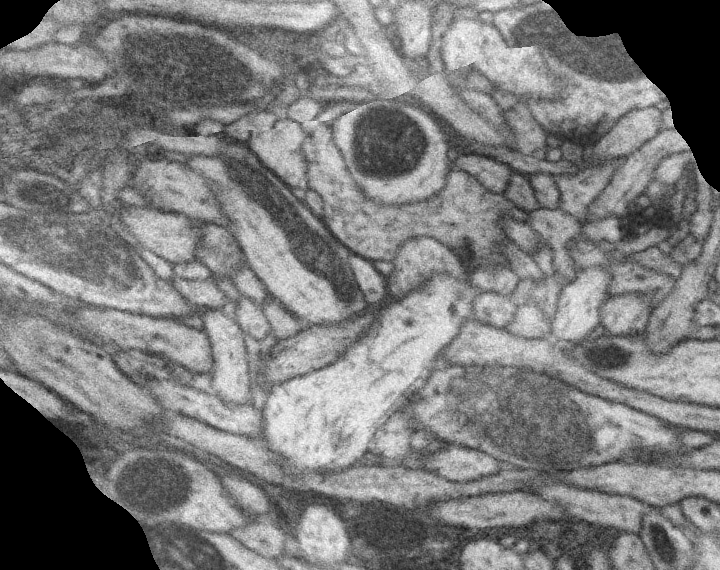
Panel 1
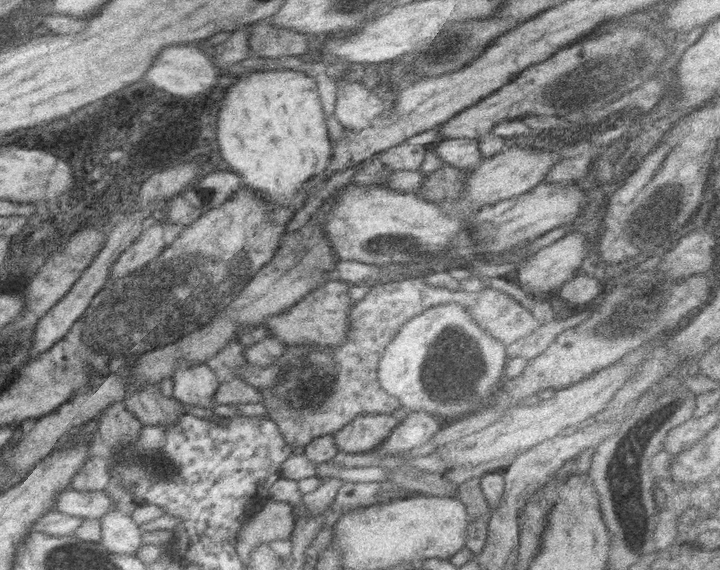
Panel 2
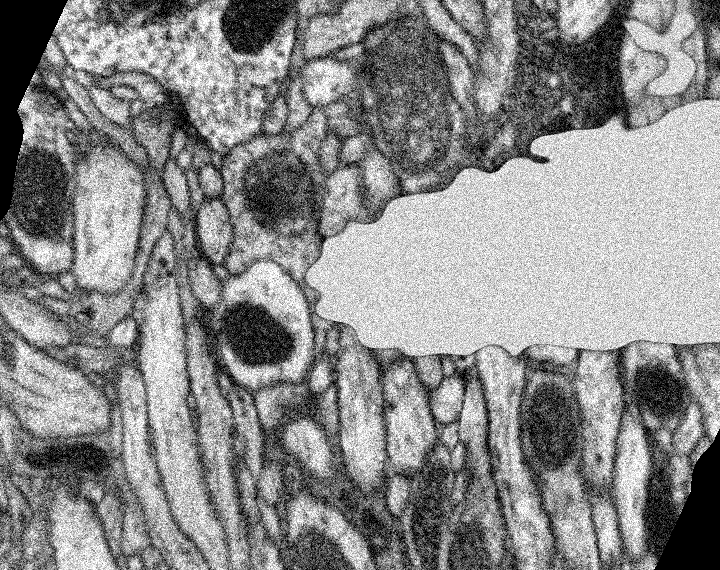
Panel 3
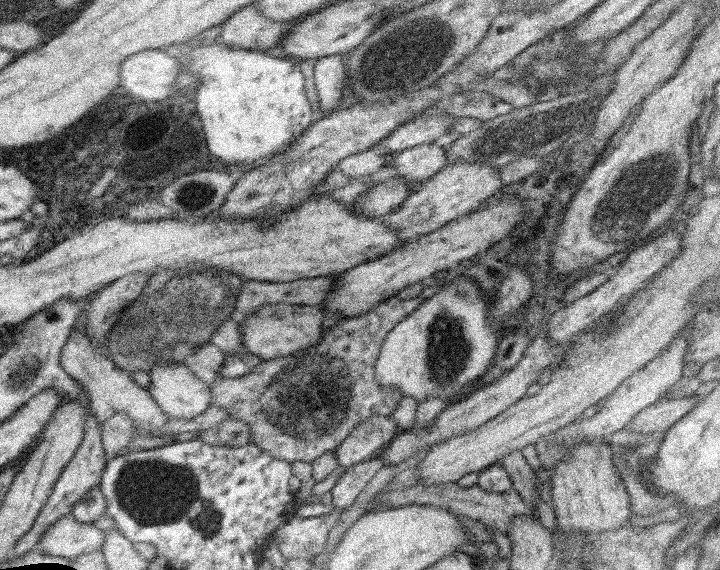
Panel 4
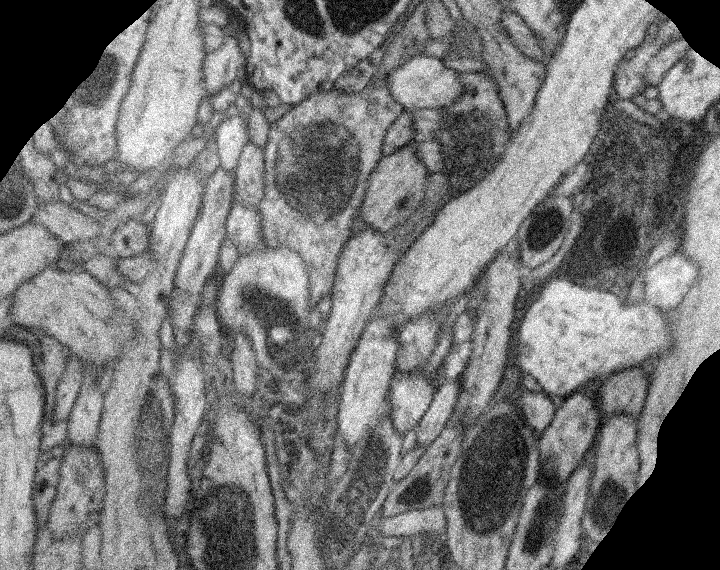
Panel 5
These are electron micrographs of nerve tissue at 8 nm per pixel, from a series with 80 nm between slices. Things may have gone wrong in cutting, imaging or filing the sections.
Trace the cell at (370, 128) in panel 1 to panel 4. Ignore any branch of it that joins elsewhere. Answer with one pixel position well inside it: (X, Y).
(440, 351)

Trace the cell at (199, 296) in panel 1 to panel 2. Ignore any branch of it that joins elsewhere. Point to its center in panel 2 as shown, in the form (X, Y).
(460, 153)

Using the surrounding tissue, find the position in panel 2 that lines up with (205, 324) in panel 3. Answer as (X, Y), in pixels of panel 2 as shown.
(454, 410)

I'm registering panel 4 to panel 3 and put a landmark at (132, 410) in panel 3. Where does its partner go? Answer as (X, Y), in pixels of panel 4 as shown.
(568, 440)

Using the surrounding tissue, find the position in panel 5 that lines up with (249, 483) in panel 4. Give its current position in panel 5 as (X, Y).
(298, 67)

